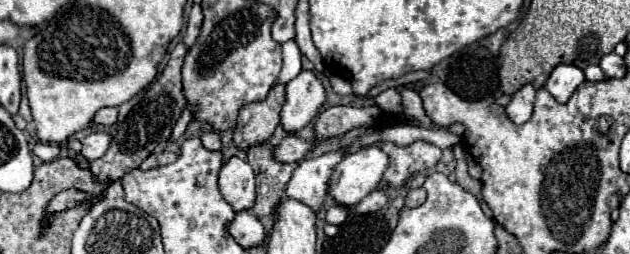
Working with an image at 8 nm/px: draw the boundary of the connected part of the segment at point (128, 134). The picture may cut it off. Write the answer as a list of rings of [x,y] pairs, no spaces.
[[[183,42],[175,46],[171,52],[171,58],[161,74],[143,94],[139,104],[127,114],[127,118],[119,124],[117,132],[113,134],[111,148],[105,152],[101,158],[101,176],[95,176],[95,180],[111,184],[125,176],[127,172],[139,168],[139,164],[155,152],[155,146],[165,146],[171,138],[171,130],[177,124],[181,112],[187,106],[187,98],[183,96],[183,82],[181,82],[181,68],[183,68],[183,58],[187,54],[187,48]]]

